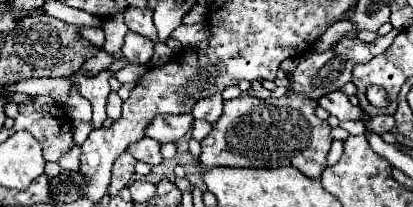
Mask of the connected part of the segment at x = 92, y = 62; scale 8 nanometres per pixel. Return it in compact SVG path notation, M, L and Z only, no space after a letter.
M103 48L100 51L96 56L87 58L87 62L83 64L83 72L89 72L92 77L97 76L102 71L107 71L114 62L114 58Z

